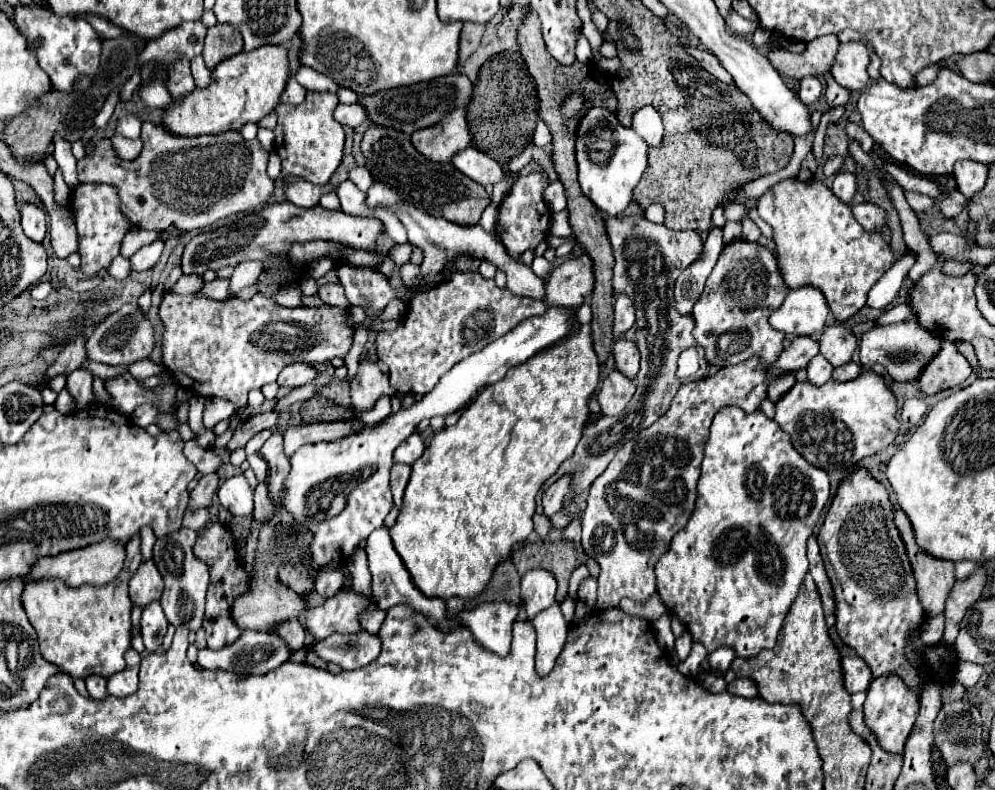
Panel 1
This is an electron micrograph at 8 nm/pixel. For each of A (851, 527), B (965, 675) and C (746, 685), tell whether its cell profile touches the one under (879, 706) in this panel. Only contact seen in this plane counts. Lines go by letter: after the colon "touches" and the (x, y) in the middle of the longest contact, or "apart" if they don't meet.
A: touches (900, 678)
B: apart
C: apart

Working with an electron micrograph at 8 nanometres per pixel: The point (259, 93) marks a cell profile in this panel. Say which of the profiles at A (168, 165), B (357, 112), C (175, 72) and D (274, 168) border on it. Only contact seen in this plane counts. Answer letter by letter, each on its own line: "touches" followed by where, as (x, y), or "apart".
A: touches (196, 135)
B: apart
C: touches (185, 96)
D: apart

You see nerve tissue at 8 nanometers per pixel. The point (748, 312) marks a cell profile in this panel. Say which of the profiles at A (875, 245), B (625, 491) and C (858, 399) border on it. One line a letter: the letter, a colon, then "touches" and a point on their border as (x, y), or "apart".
A: touches (780, 270)
B: touches (754, 357)
C: apart

